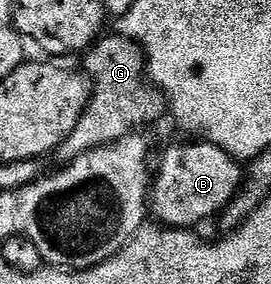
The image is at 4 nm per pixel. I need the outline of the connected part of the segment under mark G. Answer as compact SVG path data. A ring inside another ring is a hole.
M117 33L107 34L85 52L85 74L92 84L90 104L72 129L72 133L58 148L57 158L69 161L88 153L97 147L107 147L109 143L120 141L120 137L150 129L153 123L168 115L168 100L148 78L146 52L134 39Z

